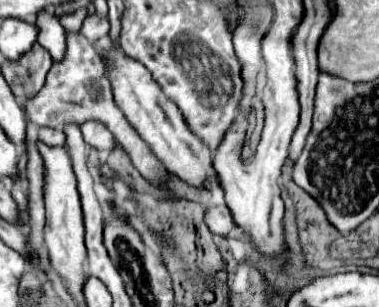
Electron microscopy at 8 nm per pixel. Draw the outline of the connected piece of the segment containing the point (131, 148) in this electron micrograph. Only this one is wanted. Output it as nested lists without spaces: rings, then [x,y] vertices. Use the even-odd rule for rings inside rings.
[[[77,32],[67,34],[67,56],[63,58],[63,62],[51,66],[45,86],[39,90],[37,96],[23,102],[23,112],[27,114],[31,124],[51,126],[51,128],[61,128],[65,122],[83,124],[85,120],[99,120],[123,144],[123,148],[131,154],[131,160],[137,166],[137,170],[149,182],[157,182],[159,178],[165,178],[163,164],[153,156],[147,142],[143,142],[139,138],[139,134],[135,134],[135,130],[131,128],[131,124],[127,122],[123,112],[115,106],[111,82],[105,74],[105,66],[99,56],[99,50],[95,46],[91,46],[87,42],[87,38],[79,36]]]

